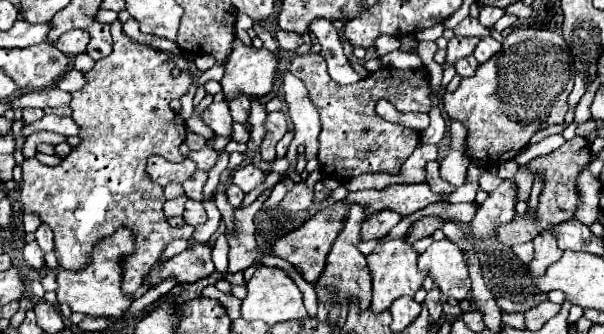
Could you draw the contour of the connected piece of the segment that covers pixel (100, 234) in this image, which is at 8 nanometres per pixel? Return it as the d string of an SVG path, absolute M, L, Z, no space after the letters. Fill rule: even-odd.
M120 20L112 24L112 42L114 42L112 52L106 58L100 58L96 66L88 74L84 74L86 86L78 92L72 92L72 112L74 112L72 118L74 122L80 122L82 144L72 148L72 152L58 166L44 166L36 158L24 160L22 182L18 190L20 190L22 212L38 216L42 224L52 228L54 244L56 244L54 252L58 256L58 264L64 270L78 272L86 268L100 240L112 236L118 228L130 228L136 236L136 248L132 254L128 254L128 258L124 258L122 264L122 292L134 294L136 288L142 286L144 274L148 274L150 266L158 262L166 246L178 238L188 240L194 232L194 228L188 224L180 228L168 224L162 212L162 206L166 202L162 192L164 188L152 184L146 172L146 162L150 156L162 156L170 162L180 162L184 158L178 148L180 148L180 136L184 142L188 130L180 114L176 114L170 108L170 102L174 98L182 98L188 92L192 84L192 72L182 70L178 76L174 76L172 74L172 70L176 68L174 60L166 52L132 42L122 32Z

